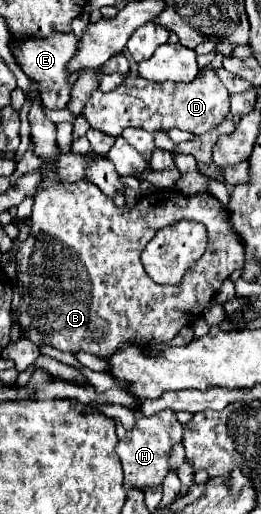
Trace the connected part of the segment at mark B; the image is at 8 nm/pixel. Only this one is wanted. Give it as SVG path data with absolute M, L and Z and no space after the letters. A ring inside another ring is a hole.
M30 81L28 119L30 119L34 153L44 163L42 185L34 195L30 235L22 243L20 251L16 253L18 287L22 295L22 301L18 305L18 315L20 315L22 331L26 333L26 339L30 339L36 345L52 345L60 351L70 351L70 353L86 351L102 359L110 359L118 351L118 347L122 349L134 341L138 343L172 341L180 333L180 329L190 323L192 313L196 319L206 311L206 307L212 303L212 297L222 287L222 283L232 275L232 271L242 269L244 245L236 235L234 225L230 225L228 209L222 207L222 203L210 193L198 193L188 197L178 191L150 193L150 197L142 197L134 209L128 209L128 207L116 207L114 199L104 195L88 179L82 179L76 183L58 181L58 171L54 167L60 155L60 147L56 141L56 125L46 119L38 89L40 85L36 81ZM183 219L198 221L206 227L208 234L206 253L194 265L196 269L188 271L188 277L182 281L182 285L176 285L176 287L158 285L144 271L140 255L158 229Z

